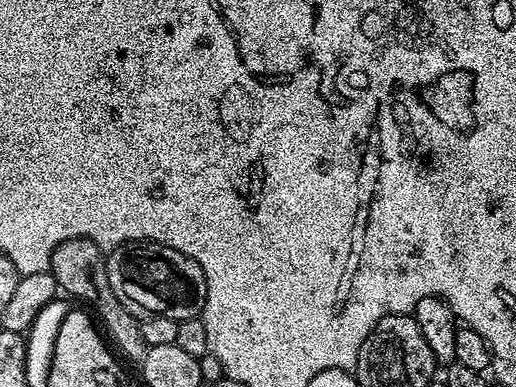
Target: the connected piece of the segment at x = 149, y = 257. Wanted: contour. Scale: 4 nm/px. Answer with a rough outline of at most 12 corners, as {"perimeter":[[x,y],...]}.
{"perimeter":[[158,242],[114,246],[118,298],[178,323],[200,315],[205,277]]}

